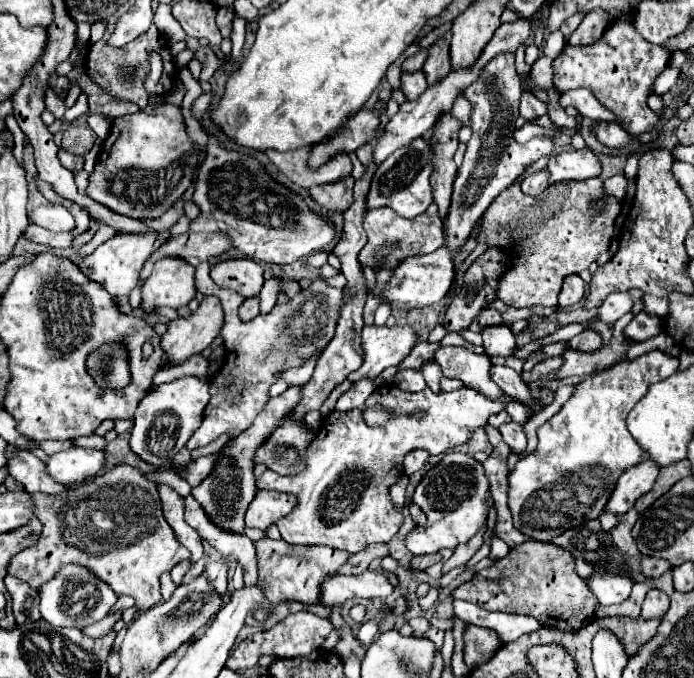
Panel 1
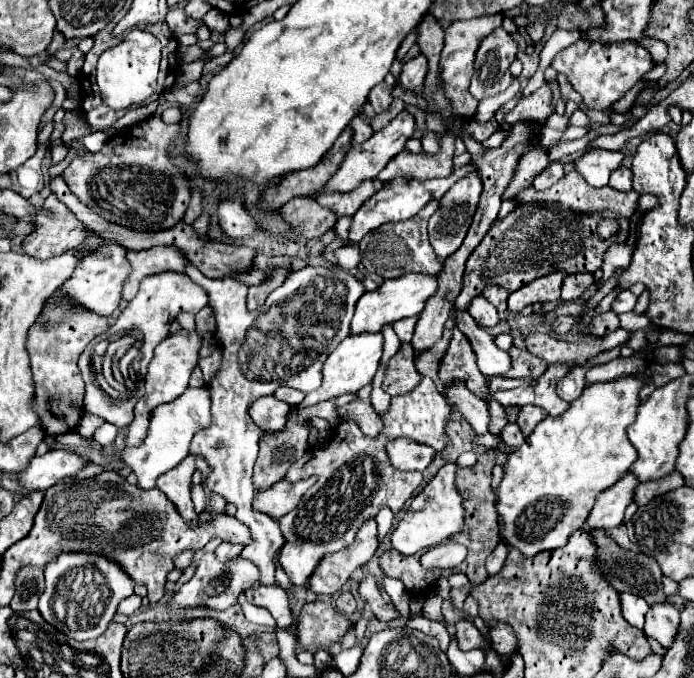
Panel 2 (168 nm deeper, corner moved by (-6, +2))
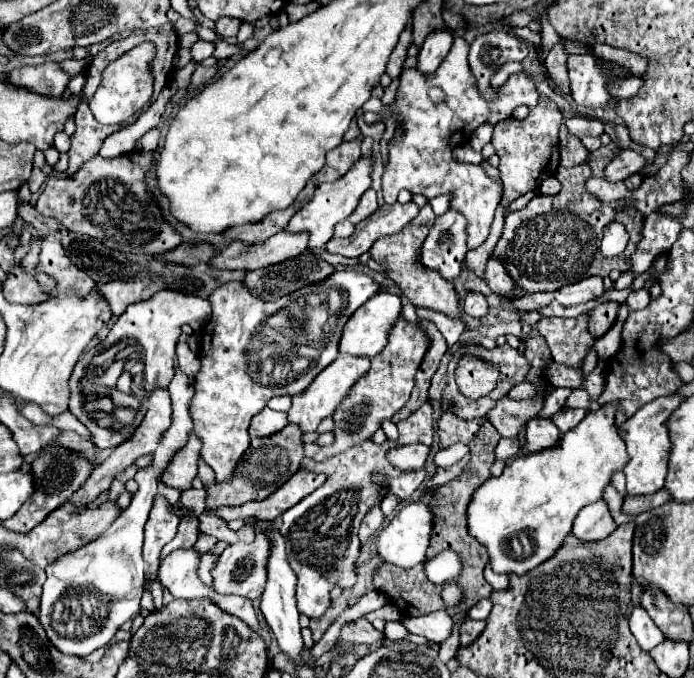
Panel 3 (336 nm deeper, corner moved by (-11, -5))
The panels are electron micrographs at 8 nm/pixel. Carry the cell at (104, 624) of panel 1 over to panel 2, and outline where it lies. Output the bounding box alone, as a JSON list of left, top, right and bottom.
[118,594,142,616]

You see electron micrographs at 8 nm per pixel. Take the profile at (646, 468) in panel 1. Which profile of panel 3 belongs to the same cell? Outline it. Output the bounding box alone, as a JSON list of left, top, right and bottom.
[573,499,617,541]

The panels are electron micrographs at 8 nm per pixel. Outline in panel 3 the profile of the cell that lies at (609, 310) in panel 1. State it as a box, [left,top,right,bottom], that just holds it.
[625,289,651,311]

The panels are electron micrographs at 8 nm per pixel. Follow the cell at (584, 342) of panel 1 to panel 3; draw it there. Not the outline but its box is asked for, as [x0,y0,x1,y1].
[589,303,619,339]

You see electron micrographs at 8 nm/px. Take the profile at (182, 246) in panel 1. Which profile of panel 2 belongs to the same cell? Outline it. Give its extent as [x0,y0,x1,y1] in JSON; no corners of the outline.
[122,248,186,302]

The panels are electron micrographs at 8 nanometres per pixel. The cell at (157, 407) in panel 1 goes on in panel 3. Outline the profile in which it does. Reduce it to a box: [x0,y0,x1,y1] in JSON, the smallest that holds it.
[39,373,195,657]

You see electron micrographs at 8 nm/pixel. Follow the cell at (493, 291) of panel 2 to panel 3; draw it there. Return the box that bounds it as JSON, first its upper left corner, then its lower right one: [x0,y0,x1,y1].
[483,257,515,301]

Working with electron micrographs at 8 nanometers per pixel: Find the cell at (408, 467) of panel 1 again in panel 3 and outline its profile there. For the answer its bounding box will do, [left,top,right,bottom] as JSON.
[387,445,429,471]

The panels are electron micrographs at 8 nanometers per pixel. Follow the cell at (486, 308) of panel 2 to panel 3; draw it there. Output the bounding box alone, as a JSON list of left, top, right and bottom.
[463,293,489,319]

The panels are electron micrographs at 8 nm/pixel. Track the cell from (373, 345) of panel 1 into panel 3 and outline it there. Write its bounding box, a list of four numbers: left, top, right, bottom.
[289,355,371,433]

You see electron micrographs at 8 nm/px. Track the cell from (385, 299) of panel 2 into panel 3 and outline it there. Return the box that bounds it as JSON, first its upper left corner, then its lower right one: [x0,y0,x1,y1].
[339,293,403,357]

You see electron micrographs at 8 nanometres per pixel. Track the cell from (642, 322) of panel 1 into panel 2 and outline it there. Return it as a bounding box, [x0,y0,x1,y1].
[620,312,650,332]

